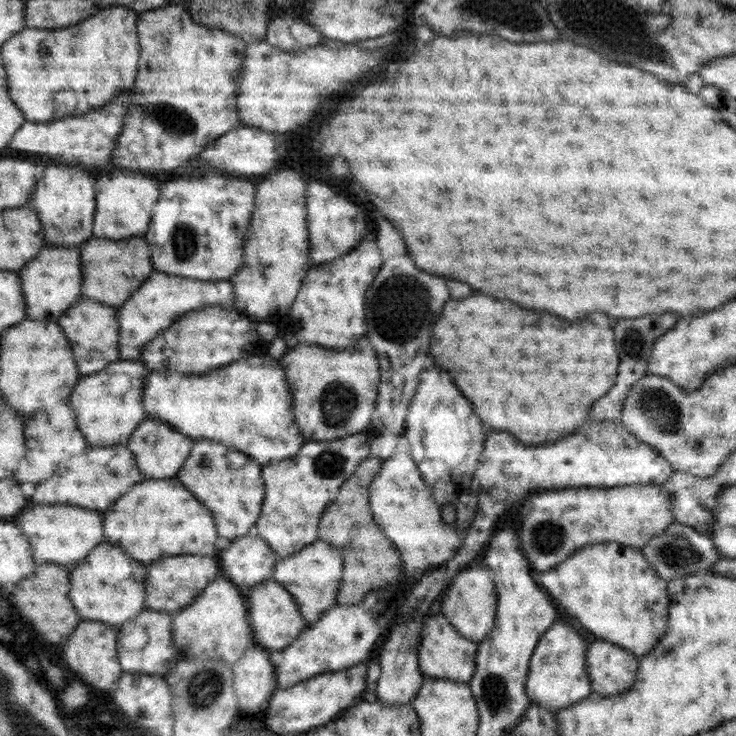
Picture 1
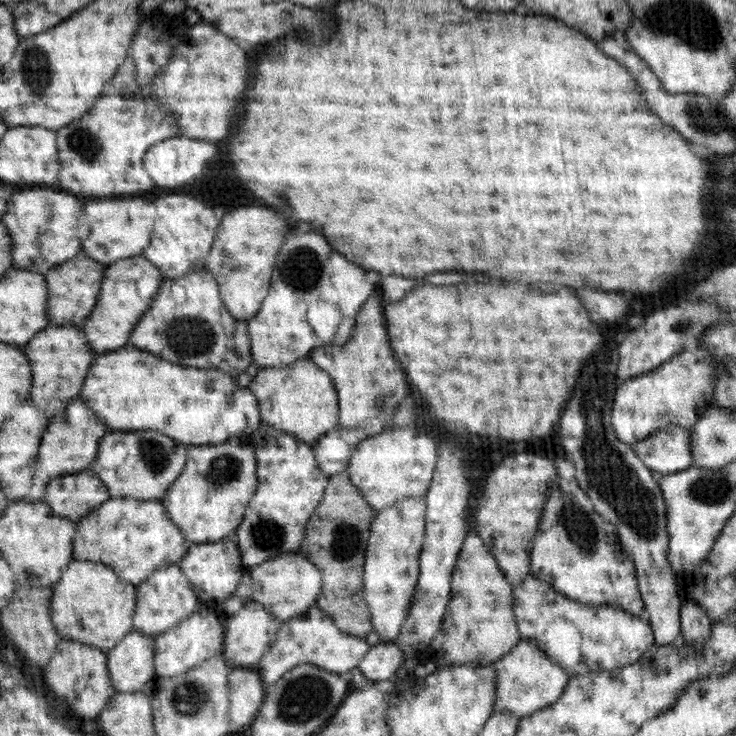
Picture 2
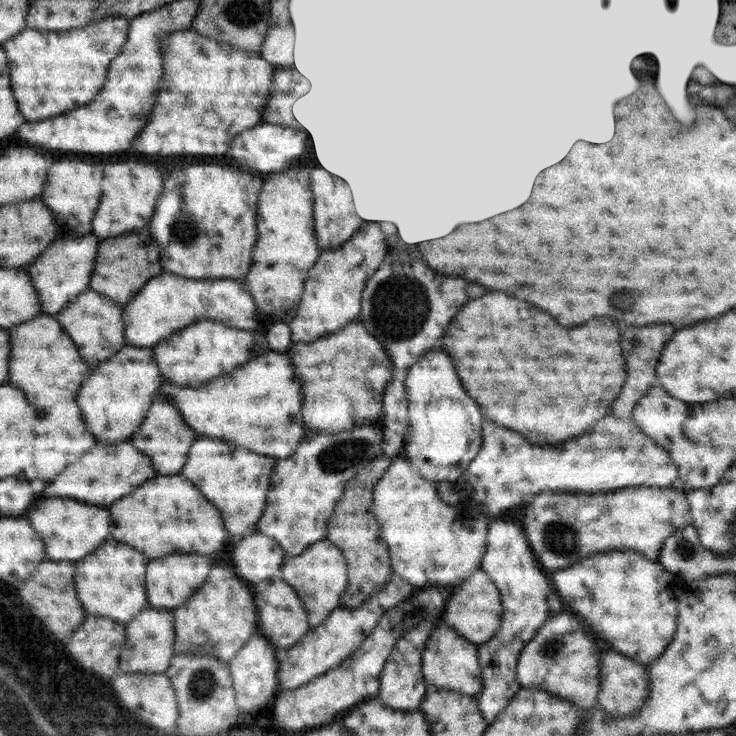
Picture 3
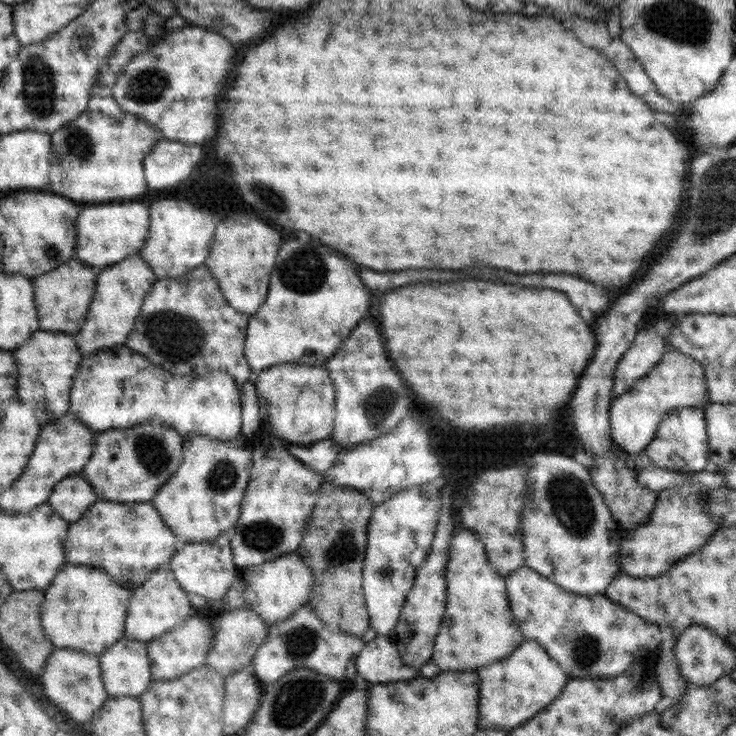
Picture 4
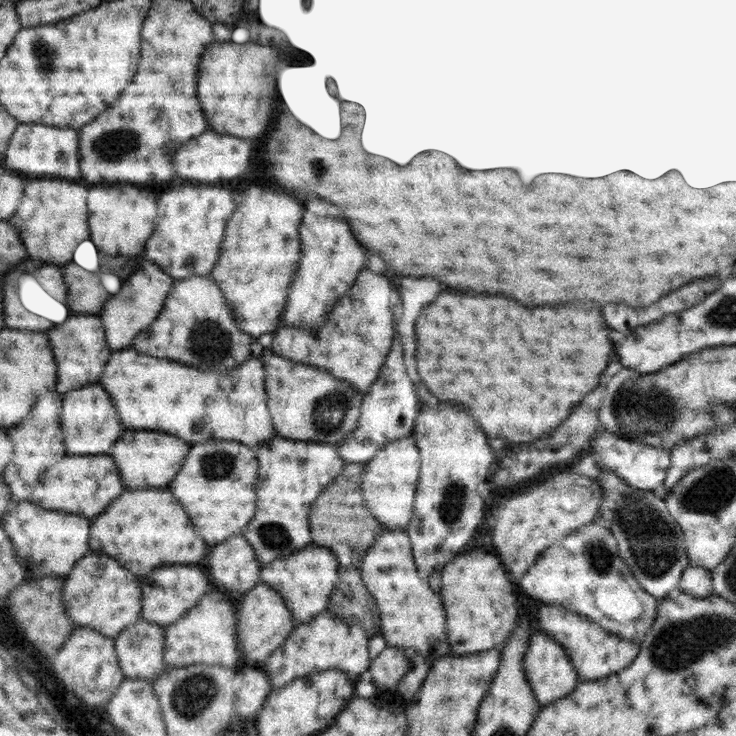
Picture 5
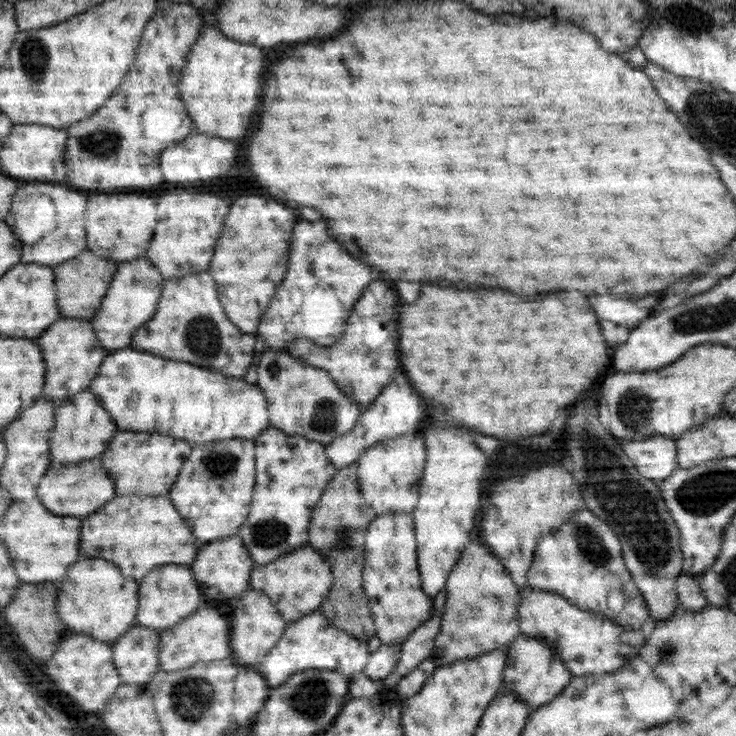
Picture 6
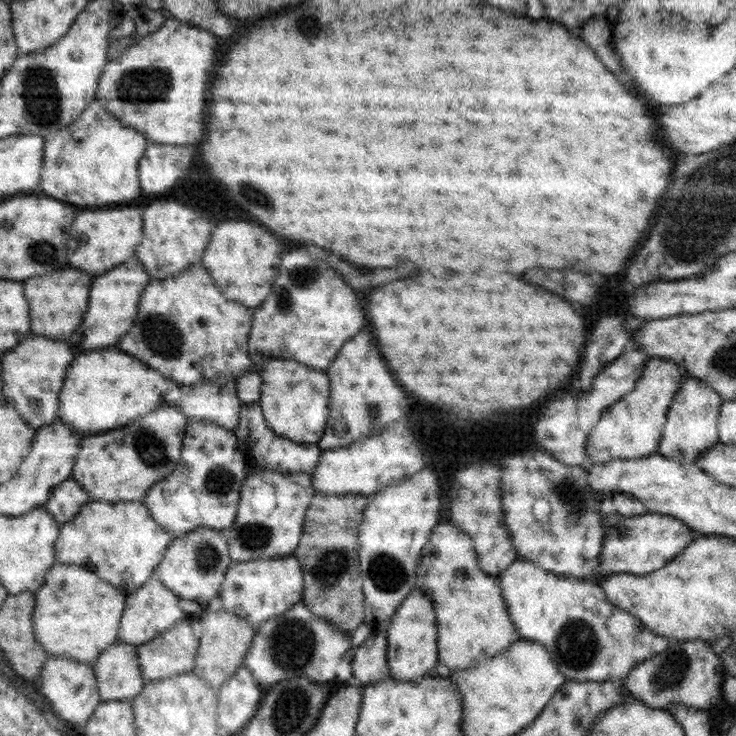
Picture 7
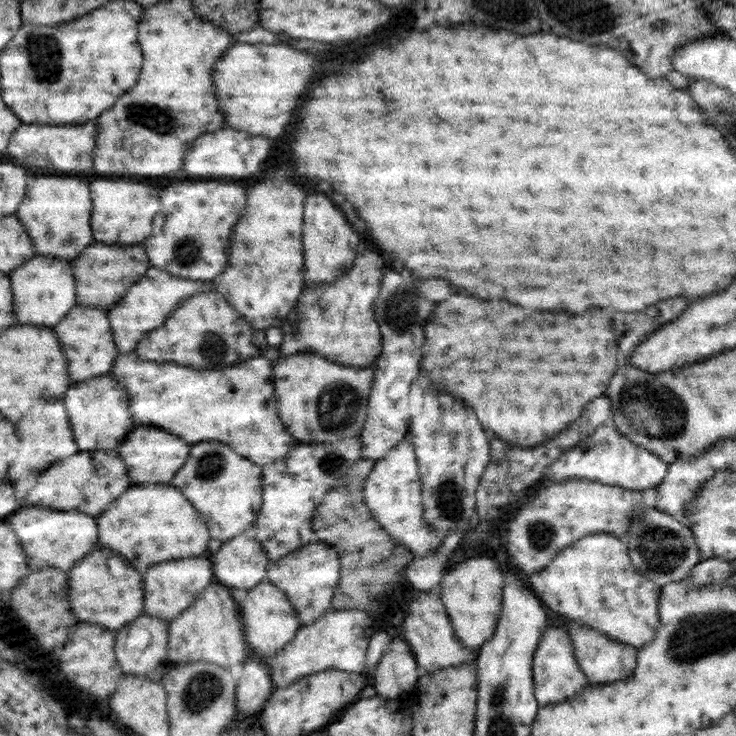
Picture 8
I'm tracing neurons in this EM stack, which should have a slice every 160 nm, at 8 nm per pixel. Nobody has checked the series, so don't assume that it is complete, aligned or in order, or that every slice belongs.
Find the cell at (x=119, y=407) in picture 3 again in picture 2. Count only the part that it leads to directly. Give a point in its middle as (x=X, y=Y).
(x=71, y=445)

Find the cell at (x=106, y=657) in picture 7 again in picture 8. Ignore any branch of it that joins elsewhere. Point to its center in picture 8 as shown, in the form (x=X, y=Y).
(x=140, y=648)

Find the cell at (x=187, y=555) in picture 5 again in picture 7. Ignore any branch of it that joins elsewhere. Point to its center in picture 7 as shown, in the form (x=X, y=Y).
(x=118, y=541)

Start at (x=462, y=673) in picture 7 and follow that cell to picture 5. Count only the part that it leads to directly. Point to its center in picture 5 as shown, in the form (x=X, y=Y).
(x=550, y=675)

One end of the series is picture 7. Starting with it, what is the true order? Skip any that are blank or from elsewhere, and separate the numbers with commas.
7, 4, 2, 6, 5, 8, 1, 3

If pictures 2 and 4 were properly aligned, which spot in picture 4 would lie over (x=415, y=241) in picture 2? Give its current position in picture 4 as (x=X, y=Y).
(x=415, y=241)

